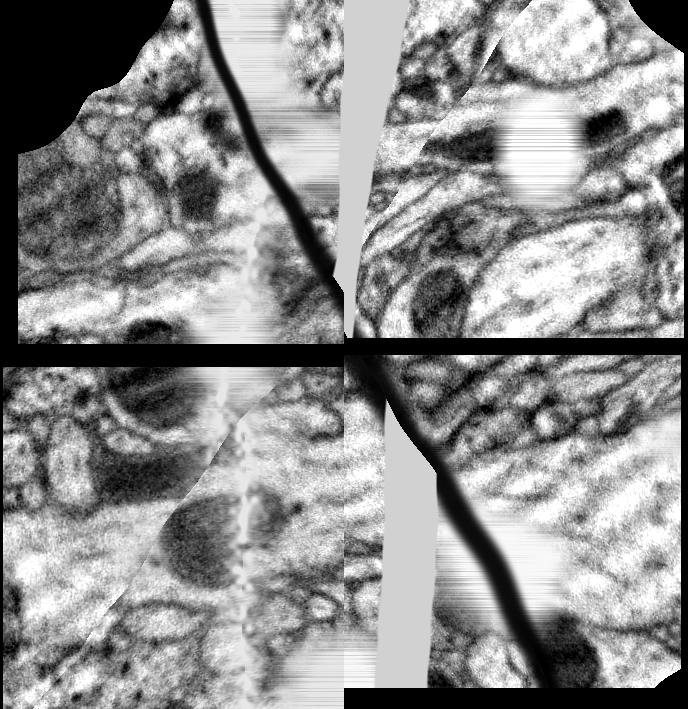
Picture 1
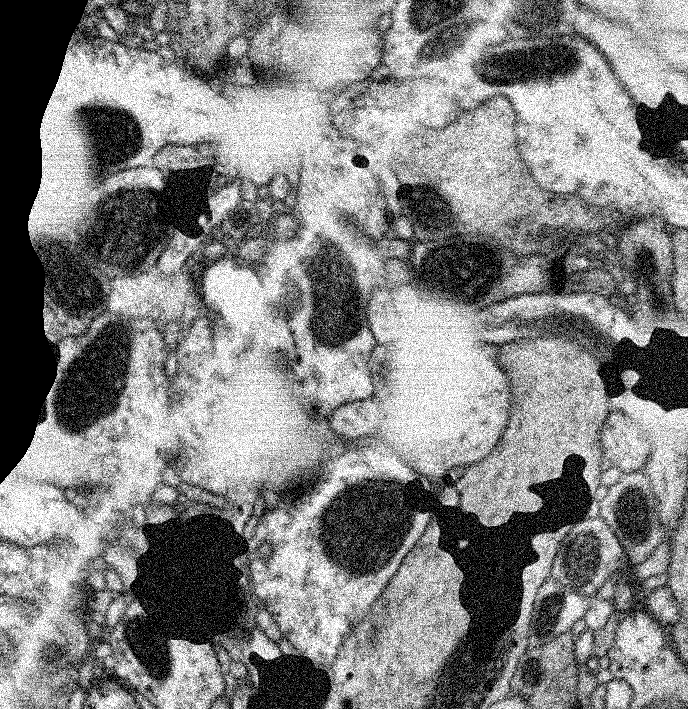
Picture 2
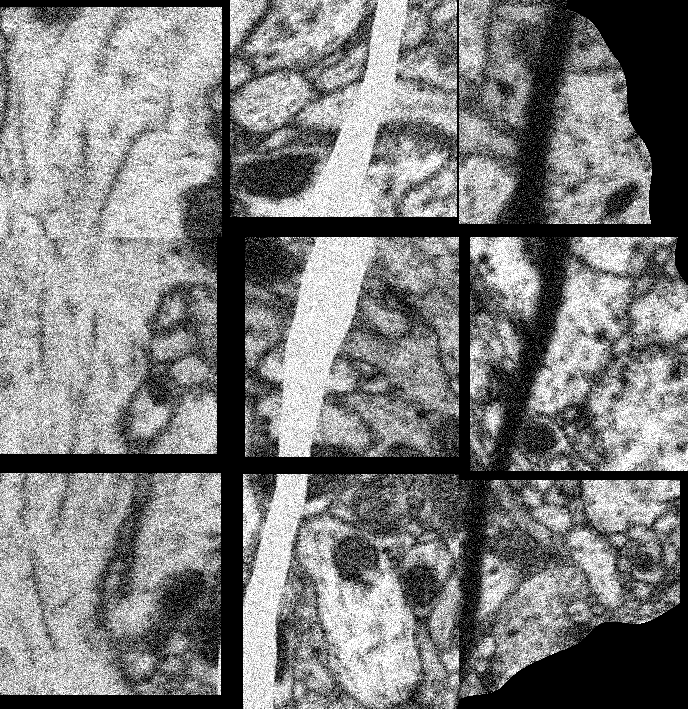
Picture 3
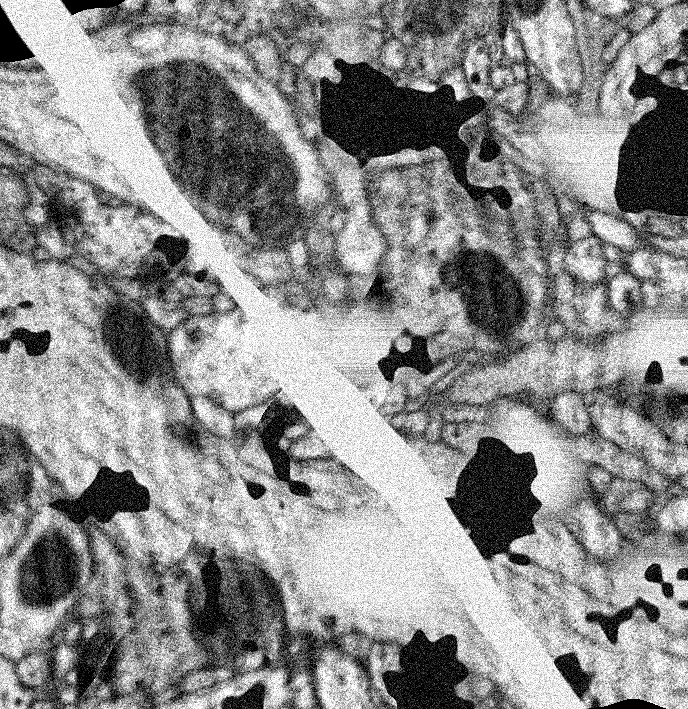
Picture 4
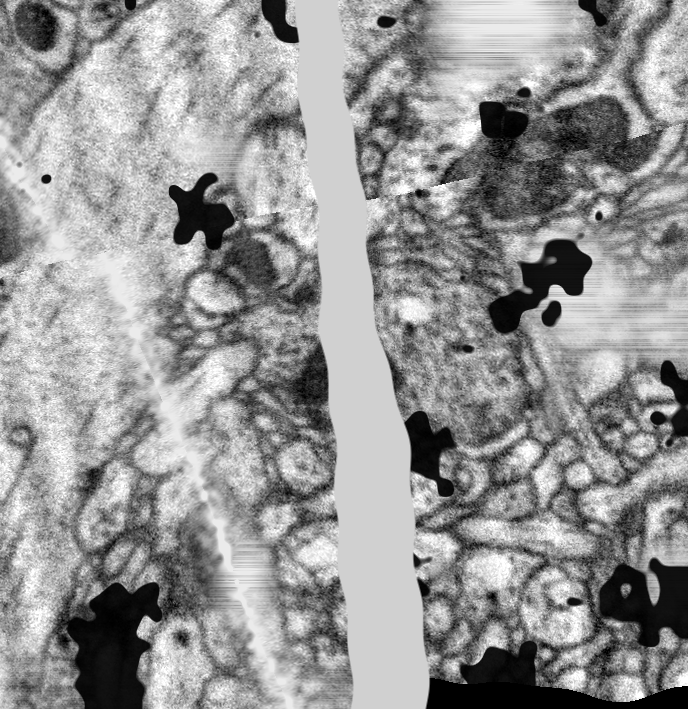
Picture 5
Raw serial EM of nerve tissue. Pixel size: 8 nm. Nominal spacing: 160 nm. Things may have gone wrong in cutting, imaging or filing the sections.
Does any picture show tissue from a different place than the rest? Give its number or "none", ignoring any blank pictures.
2

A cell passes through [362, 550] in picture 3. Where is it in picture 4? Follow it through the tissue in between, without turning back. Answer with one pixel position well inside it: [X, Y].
[239, 359]

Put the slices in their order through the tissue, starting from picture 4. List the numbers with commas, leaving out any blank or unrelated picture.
4, 5, 1, 3

